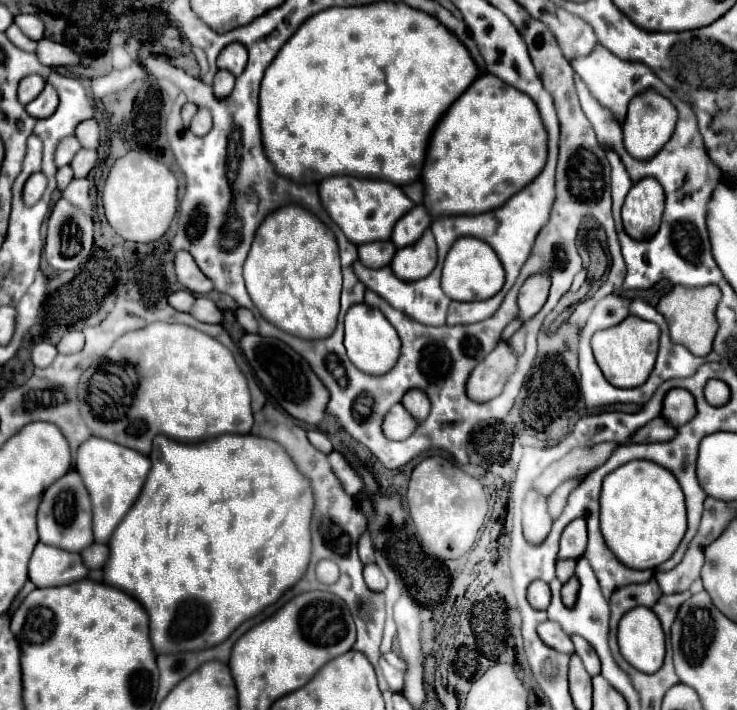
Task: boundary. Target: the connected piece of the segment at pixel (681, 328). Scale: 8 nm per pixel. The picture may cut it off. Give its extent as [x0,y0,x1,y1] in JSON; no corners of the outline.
[658,285,720,357]

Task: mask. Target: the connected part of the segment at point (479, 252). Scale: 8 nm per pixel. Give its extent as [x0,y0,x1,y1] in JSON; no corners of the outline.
[442,237,504,301]

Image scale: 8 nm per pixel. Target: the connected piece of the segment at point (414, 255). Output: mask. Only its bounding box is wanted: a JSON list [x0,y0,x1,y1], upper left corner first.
[390,231,436,281]

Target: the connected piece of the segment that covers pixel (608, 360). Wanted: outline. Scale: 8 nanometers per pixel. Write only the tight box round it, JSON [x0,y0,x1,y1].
[592,315,660,389]

